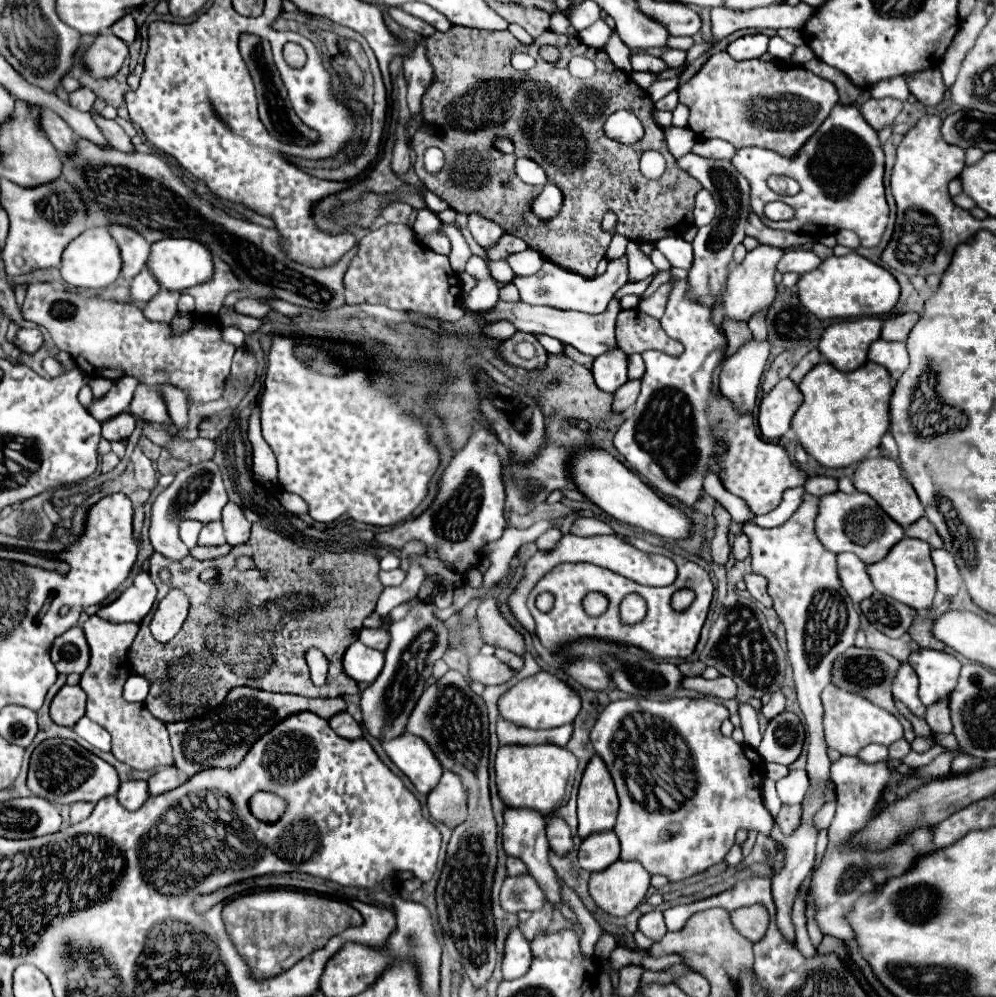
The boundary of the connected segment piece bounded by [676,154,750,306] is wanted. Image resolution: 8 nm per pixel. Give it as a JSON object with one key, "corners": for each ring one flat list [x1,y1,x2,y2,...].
{"corners":[[684,154,676,160,676,164,694,176,708,192,712,192,716,200,716,216,708,226,702,226,692,242,694,246,694,264,688,272,688,292,686,296,692,302,712,306,722,300,722,286,726,284,726,274,730,270,732,252,734,248,744,240,744,224,748,220,750,212,750,186,746,184,746,178,734,170,732,162,728,160,706,160,696,154]]}

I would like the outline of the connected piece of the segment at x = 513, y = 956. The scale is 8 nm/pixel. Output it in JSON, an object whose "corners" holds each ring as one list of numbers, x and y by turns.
{"corners":[[512,928,506,938,504,946,504,960,502,960,502,974,506,980,518,978,526,974,532,962,530,942,524,938,524,934,518,928]]}

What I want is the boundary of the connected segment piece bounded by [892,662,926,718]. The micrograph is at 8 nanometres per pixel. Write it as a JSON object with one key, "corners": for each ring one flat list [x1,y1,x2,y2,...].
{"corners":[[902,662,896,676,894,676,894,682,892,682,892,692,896,698,900,698,916,716,924,718,924,710,926,706,920,702,918,698,918,676,916,672,908,666,908,662]]}

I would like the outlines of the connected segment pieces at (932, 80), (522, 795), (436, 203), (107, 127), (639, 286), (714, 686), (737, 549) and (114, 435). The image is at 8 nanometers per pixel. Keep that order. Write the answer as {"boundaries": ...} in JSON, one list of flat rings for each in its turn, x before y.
{"boundaries":[[[930,68,918,74,906,74,906,84,910,94,916,96,918,102,924,106,936,106,942,102,942,76,938,74,938,68]],[[500,746,496,754,496,784,500,798,506,806,534,806,534,810,542,810,544,816,550,816,562,806,562,802,568,802,576,778,576,766,576,756,562,746]],[[430,190,424,192,424,202,426,202,426,208,432,210,432,212,442,212,442,210,448,208,448,204,442,198,438,198,436,194,432,194]],[[92,114,92,116,94,116,94,120,98,122,100,130,106,134,106,138,110,138,110,144,112,144,116,150,128,152,128,154,136,152,134,144,130,142,130,136,128,136,114,120,106,120,106,118,102,118,100,114]],[[655,273,654,275,646,278,645,280,642,280,637,283,630,283,627,282,616,294,614,295,614,298,621,299,623,296,628,295,628,294,635,294,638,296,641,296,644,293,644,290,648,288,652,280,655,278,655,276,658,274]],[[700,676,696,678,682,678,682,688,698,690,706,696,716,696,716,698,736,698,736,686,730,678,714,678,714,680,704,680]],[[738,534,734,544,732,544,732,554,736,560,744,560,750,554,750,538,746,534]],[[118,414,118,418,112,418,110,422,102,422,102,436,110,442,126,440,136,428,136,418,132,414]]]}

